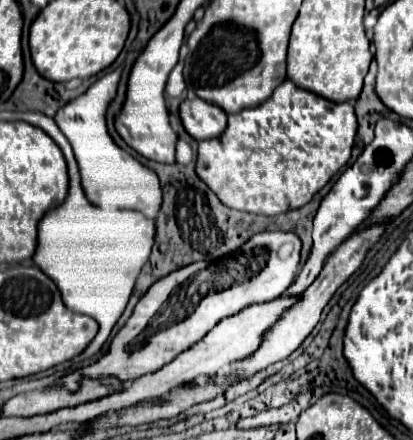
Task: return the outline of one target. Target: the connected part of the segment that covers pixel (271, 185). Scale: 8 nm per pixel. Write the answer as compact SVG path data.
M286 80L264 104L228 116L228 128L220 138L200 142L196 172L230 208L264 216L282 214L308 204L312 196L348 164L356 130L358 120L354 102L332 102L324 96L298 88L292 80Z

